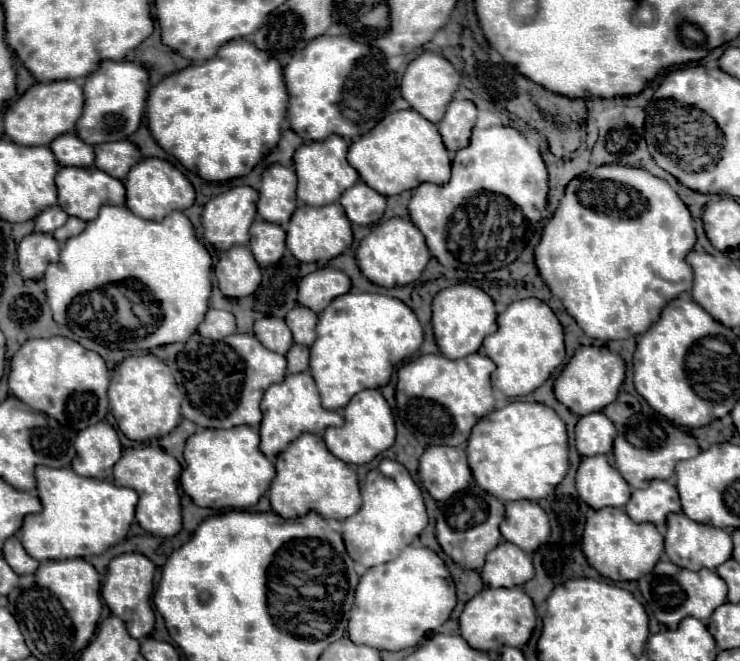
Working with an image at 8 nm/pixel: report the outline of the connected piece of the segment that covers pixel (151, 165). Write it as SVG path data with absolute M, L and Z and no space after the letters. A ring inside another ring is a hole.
M143 158L139 164L131 168L131 174L125 180L127 188L127 208L147 220L163 220L173 210L185 210L195 202L195 190L191 182L185 178L181 170L177 170L171 162L161 158Z

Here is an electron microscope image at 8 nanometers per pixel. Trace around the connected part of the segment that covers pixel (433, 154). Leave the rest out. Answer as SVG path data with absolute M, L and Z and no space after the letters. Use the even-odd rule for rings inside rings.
M415 110L387 114L371 134L365 134L349 146L347 160L355 166L361 180L383 196L413 190L423 182L447 184L451 176L451 158L437 126Z

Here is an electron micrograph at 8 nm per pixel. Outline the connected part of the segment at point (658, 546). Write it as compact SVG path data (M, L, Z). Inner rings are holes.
M601 508L595 510L583 530L583 554L587 562L605 578L619 580L639 580L643 574L651 572L651 566L663 554L663 534L655 524L633 522L623 508Z

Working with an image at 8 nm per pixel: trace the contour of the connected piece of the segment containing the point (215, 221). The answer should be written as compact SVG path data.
M235 186L223 194L217 194L205 204L203 210L203 236L209 244L213 244L219 250L229 250L231 246L245 246L249 242L249 226L255 218L255 206L257 206L257 190L251 186Z

